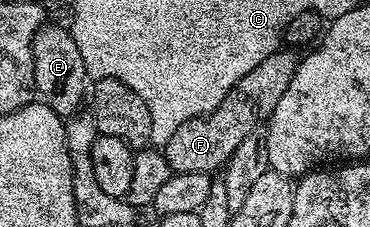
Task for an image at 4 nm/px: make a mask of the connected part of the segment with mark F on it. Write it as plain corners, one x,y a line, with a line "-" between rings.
278,49
271,53
247,73
219,101
219,105
210,115
200,115
187,121
171,133
171,137
163,145
163,154
173,173
203,173
216,172
222,165
228,163
229,158
246,146
245,142
253,135
257,126
268,124
275,113
275,105
287,93
287,85
291,85
291,77
299,69
302,56
293,49

